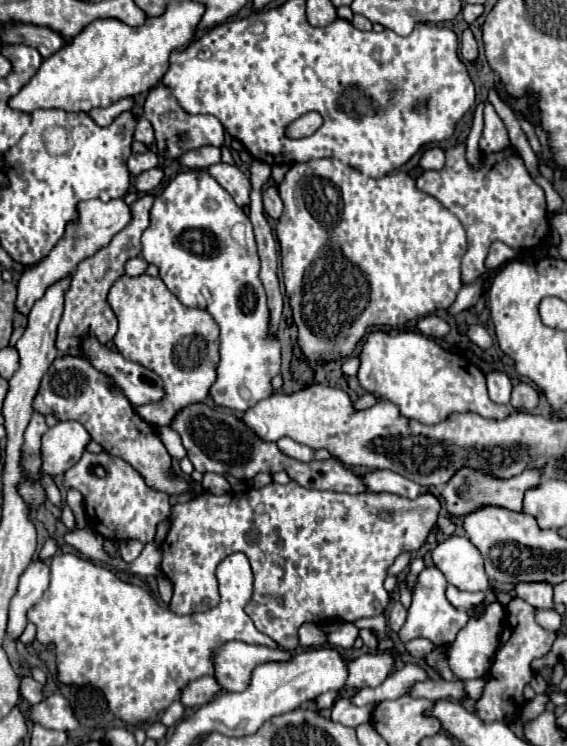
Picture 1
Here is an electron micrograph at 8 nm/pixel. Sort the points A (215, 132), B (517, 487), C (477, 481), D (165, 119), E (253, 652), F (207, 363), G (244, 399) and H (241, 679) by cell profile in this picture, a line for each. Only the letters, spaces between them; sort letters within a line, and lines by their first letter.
A D
B C
E H
F
G

